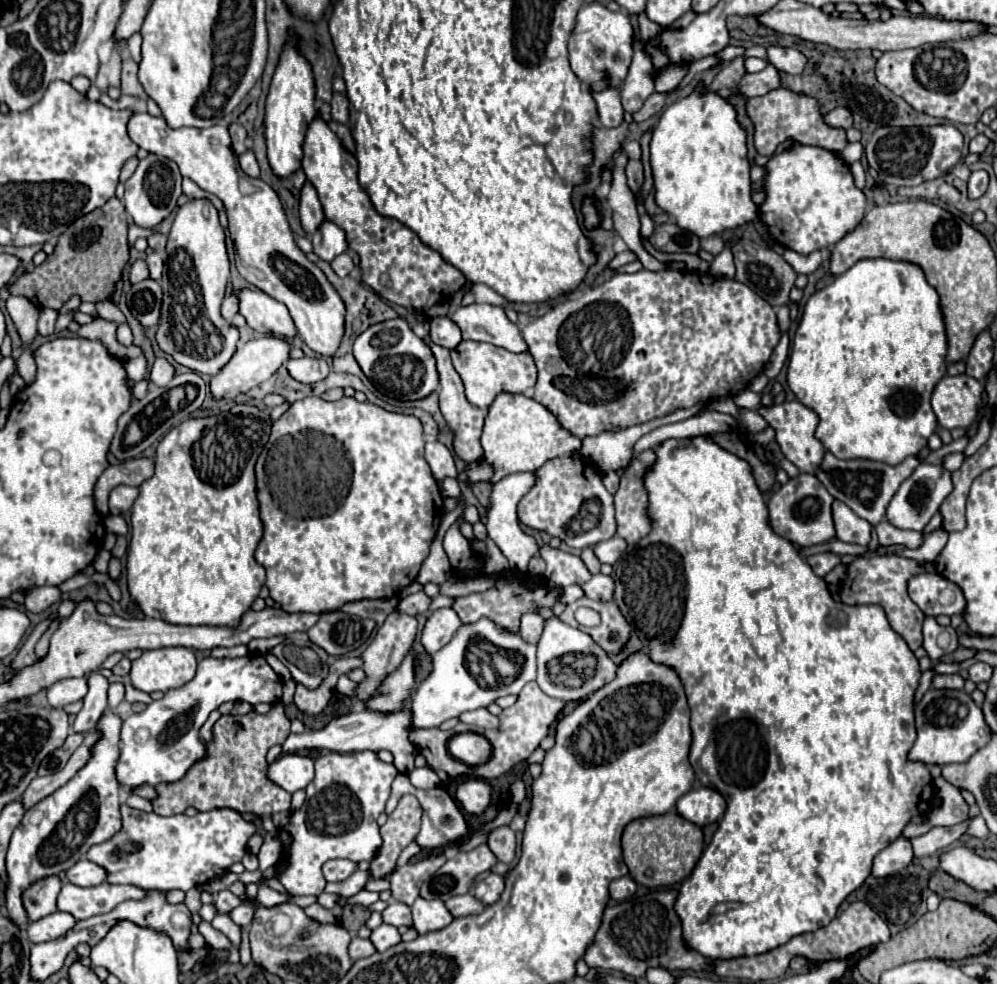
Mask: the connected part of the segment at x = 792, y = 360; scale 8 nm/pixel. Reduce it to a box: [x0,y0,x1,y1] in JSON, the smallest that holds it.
[787,259,947,465]

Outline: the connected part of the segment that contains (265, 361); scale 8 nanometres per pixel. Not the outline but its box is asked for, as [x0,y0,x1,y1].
[209,337,289,399]

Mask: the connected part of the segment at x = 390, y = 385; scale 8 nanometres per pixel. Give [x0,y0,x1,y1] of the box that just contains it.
[353,317,439,401]

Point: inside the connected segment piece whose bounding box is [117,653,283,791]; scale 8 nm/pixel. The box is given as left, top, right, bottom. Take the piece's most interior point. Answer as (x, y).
(158, 744)

